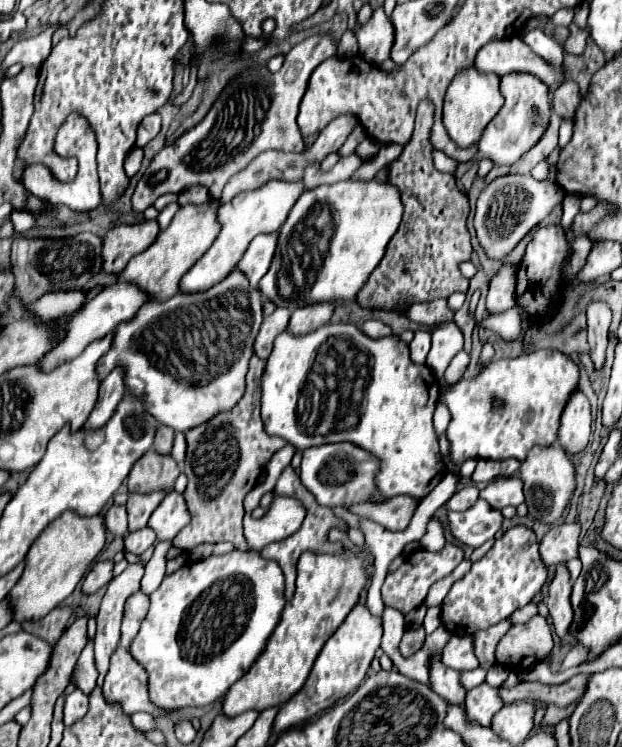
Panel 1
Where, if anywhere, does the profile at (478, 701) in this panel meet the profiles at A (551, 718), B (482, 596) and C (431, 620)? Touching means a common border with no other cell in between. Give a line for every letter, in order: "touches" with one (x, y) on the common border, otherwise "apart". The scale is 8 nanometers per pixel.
A: apart
B: apart
C: apart

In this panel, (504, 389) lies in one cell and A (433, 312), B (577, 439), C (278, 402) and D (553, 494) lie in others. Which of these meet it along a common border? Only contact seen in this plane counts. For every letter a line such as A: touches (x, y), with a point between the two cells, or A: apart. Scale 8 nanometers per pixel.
A: apart
B: touches (562, 411)
C: touches (439, 392)
D: touches (538, 445)

